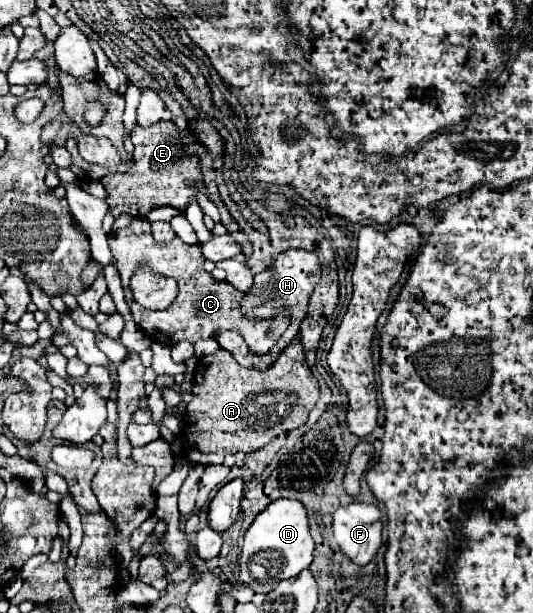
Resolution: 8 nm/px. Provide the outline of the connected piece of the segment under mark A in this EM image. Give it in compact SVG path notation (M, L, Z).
M301 341L287 345L267 371L243 369L223 349L205 355L197 361L193 401L183 419L183 453L193 465L223 463L227 453L253 453L273 437L303 425L319 393L321 387L307 365Z

